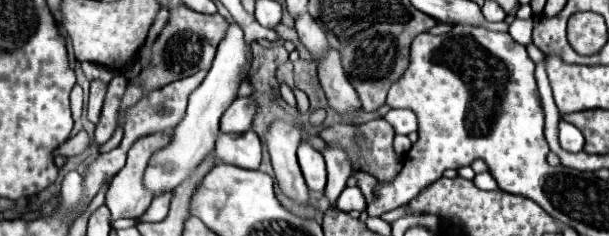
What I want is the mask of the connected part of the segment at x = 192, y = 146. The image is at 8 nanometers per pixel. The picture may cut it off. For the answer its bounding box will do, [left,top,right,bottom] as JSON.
[144,24,250,198]

